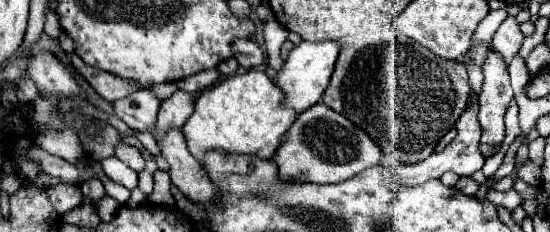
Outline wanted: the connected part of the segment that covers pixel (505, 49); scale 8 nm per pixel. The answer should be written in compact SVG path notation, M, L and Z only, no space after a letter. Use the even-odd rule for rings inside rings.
M507 16L503 20L503 24L497 28L495 36L493 36L493 50L503 56L505 64L509 64L513 60L513 56L519 52L521 48L521 42L523 42L523 34L519 30L519 22L515 16Z

